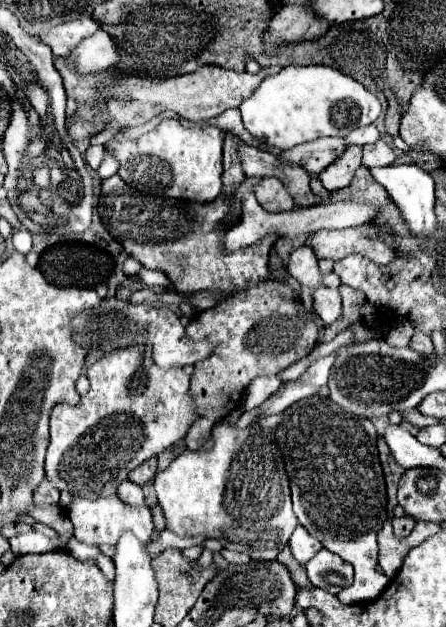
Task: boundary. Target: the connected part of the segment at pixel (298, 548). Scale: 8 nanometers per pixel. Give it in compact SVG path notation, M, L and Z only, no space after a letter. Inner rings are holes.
M297 525L297 529L293 531L293 535L289 539L289 545L291 545L293 557L301 565L305 565L305 561L309 561L315 553L319 553L323 549L321 541L317 541L313 535L309 535L301 525Z

